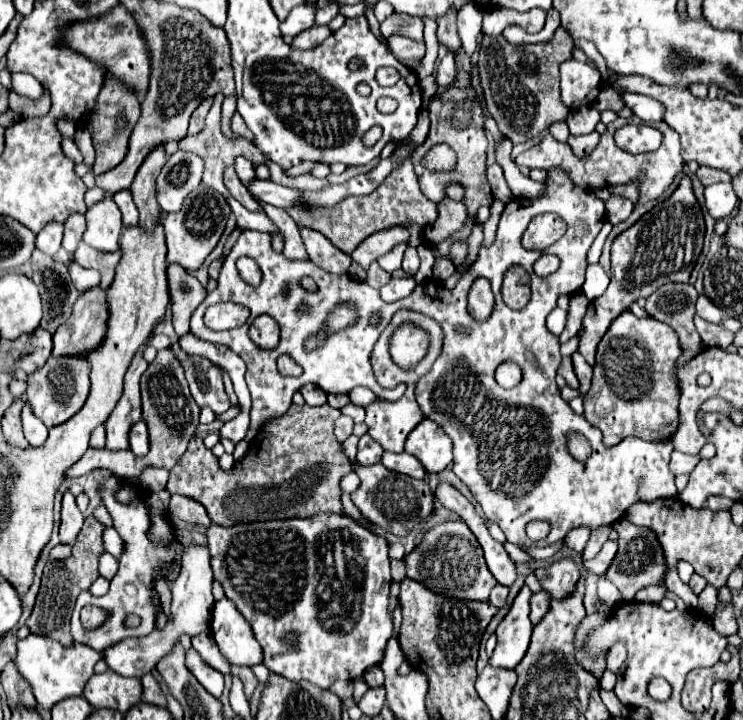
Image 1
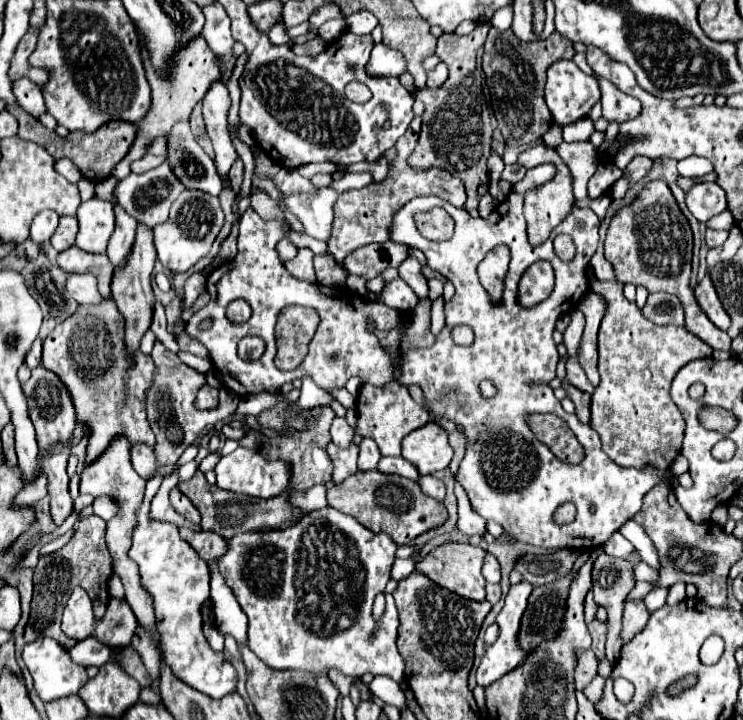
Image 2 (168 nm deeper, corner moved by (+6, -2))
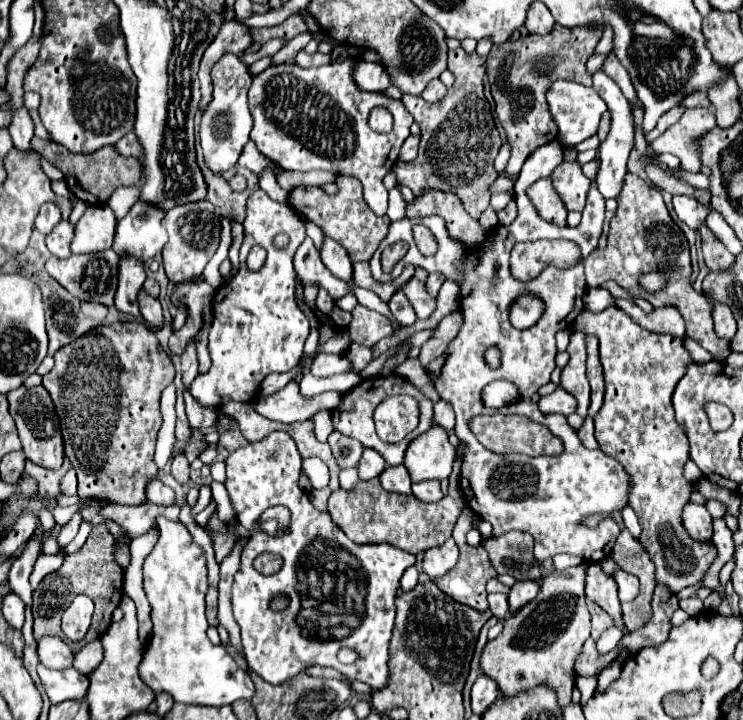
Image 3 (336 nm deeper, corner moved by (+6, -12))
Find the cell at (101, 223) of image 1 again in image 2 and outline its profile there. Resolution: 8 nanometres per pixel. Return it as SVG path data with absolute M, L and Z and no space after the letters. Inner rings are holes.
M92 198L78 208L78 246L86 252L106 252L106 244L114 232L114 206Z

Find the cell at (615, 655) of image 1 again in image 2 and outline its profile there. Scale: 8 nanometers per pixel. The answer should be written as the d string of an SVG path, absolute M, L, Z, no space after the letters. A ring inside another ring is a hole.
M628 600L622 618L622 640L630 640L636 632L640 632L650 618L650 612L644 600Z

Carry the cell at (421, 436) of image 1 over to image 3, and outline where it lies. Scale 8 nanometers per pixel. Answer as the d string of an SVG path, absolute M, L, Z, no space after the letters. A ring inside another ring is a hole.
M440 426L420 434L410 442L404 458L404 466L412 482L444 480L452 474L456 450L448 442L448 432Z

